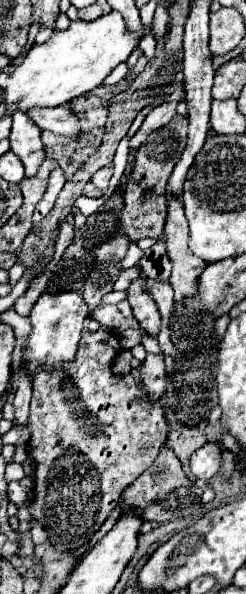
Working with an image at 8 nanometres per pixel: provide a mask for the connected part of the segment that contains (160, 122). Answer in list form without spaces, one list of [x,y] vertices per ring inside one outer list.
[[[178,86],[172,94],[168,94],[168,96],[164,98],[164,102],[162,102],[160,106],[152,108],[150,114],[144,118],[140,130],[132,136],[132,140],[130,140],[130,148],[136,150],[136,148],[142,144],[142,140],[146,140],[146,136],[148,136],[150,132],[154,132],[154,130],[162,128],[164,124],[168,124],[168,122],[172,120],[172,116],[176,114],[176,106],[178,106],[178,102],[184,100],[184,94],[186,94],[184,86]]]

